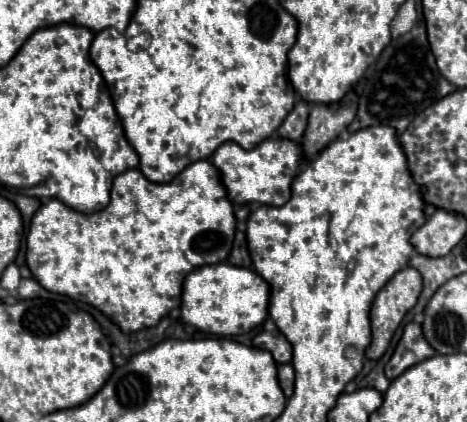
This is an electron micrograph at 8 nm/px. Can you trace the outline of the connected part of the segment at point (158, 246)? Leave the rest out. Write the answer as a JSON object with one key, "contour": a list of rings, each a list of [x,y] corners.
{"contour":[[[208,160],[186,166],[168,184],[148,182],[140,170],[132,168],[114,178],[112,202],[100,212],[82,214],[60,200],[42,204],[30,222],[26,264],[42,288],[98,308],[128,334],[156,326],[162,316],[180,306],[186,274],[194,268],[218,264],[228,258],[234,240],[234,226],[232,202],[226,196],[218,170]]]}

